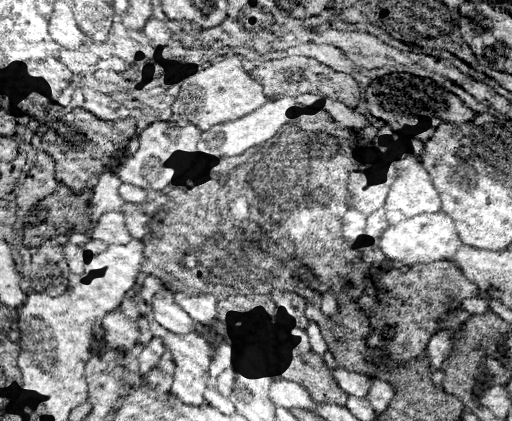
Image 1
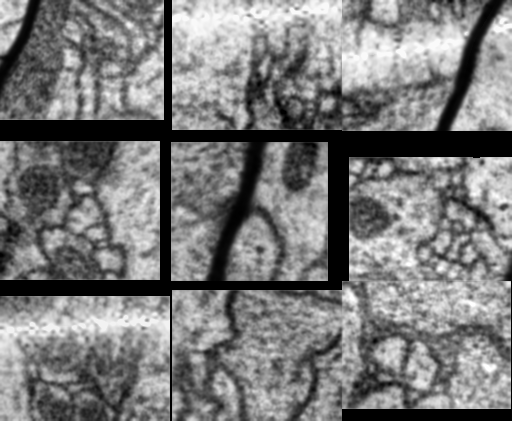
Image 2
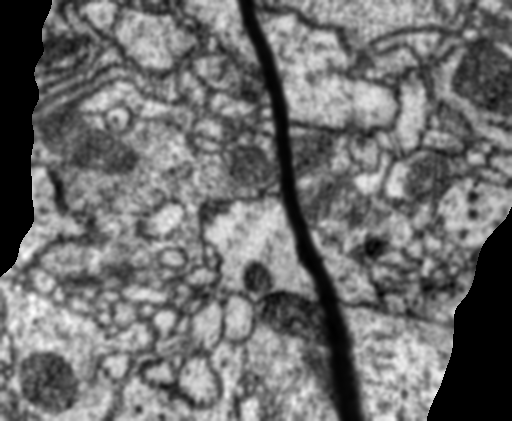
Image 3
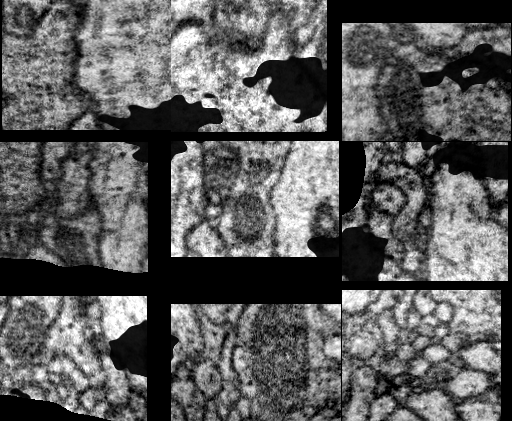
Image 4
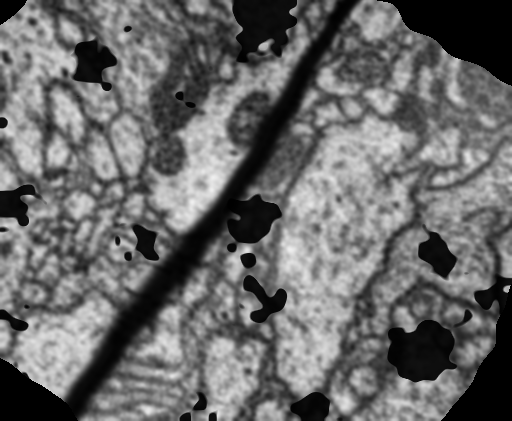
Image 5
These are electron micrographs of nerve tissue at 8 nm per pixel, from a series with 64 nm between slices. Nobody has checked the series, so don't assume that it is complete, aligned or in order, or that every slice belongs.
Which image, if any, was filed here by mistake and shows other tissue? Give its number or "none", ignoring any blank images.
1

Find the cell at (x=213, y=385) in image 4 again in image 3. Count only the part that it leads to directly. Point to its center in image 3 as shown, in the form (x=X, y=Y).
(x=191, y=89)

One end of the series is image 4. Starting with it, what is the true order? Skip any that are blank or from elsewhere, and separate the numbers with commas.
4, 2, 5, 3

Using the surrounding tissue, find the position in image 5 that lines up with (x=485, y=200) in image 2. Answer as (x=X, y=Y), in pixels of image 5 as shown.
(x=53, y=312)

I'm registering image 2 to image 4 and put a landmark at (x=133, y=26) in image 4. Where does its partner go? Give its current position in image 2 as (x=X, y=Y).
(x=210, y=110)

